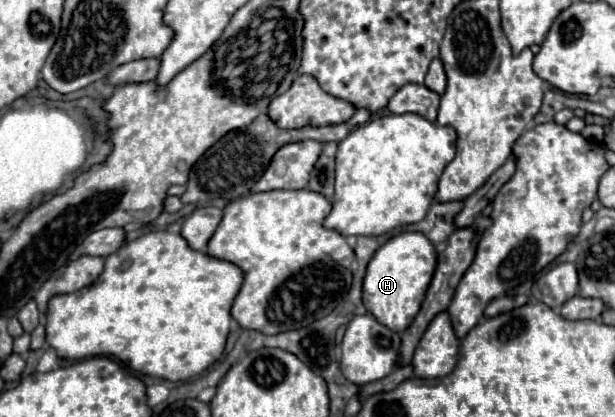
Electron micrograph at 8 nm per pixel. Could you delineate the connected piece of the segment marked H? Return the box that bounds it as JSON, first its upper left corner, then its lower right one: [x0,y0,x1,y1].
[362,232,436,332]

